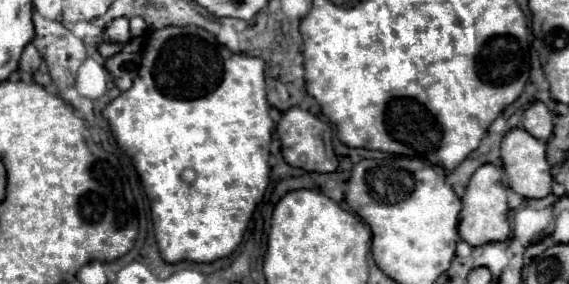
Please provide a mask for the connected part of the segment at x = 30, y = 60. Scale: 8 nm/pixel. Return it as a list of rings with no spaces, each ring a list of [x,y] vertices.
[[[30,42],[30,44],[24,48],[24,52],[22,52],[22,58],[20,58],[20,70],[34,74],[34,72],[38,70],[40,62],[42,62],[42,56],[40,56],[38,50],[34,48],[34,44]]]

